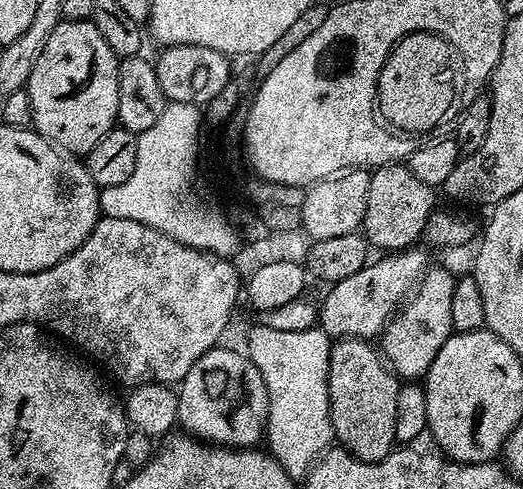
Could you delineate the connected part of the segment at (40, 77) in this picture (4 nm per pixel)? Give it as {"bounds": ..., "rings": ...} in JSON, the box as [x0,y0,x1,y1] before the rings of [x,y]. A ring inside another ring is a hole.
{"bounds":[25,20,118,156],"rings":[[[60,20],[47,34],[45,48],[25,87],[33,104],[31,126],[60,150],[85,156],[118,123],[118,66],[113,48],[101,40],[94,22]]]}

